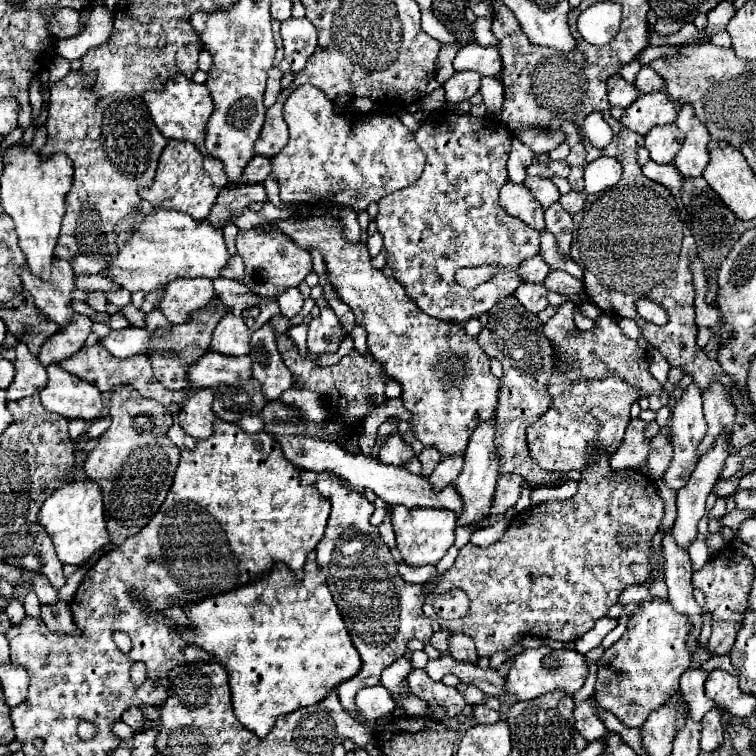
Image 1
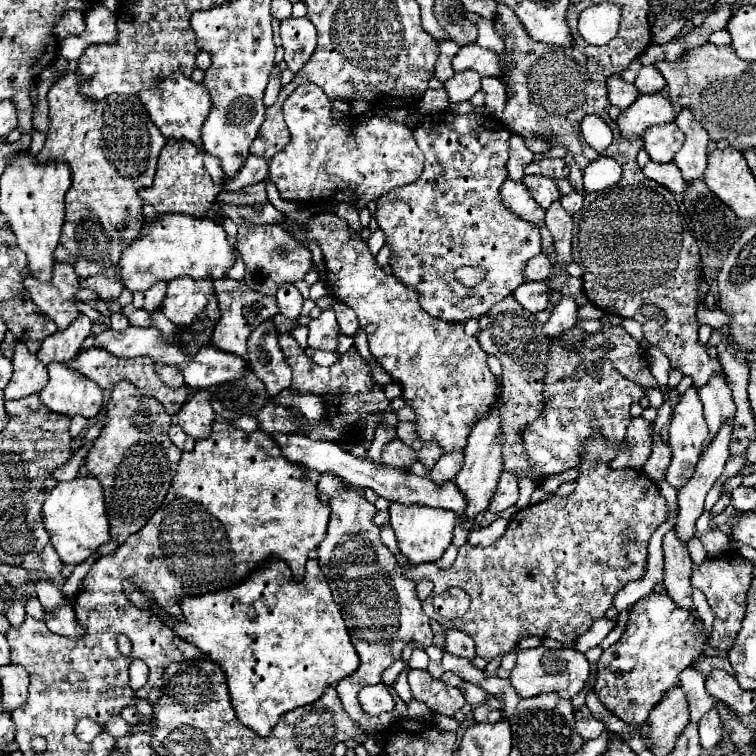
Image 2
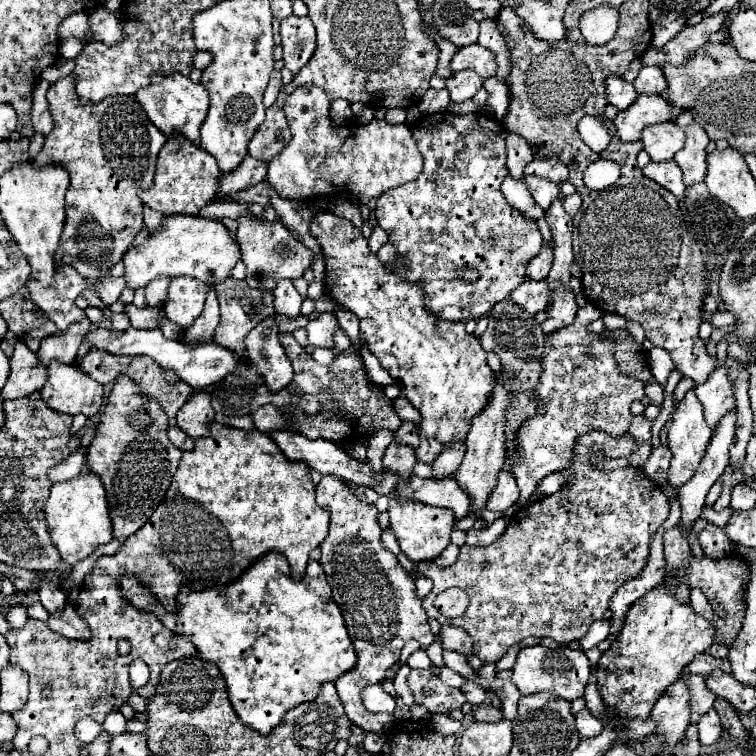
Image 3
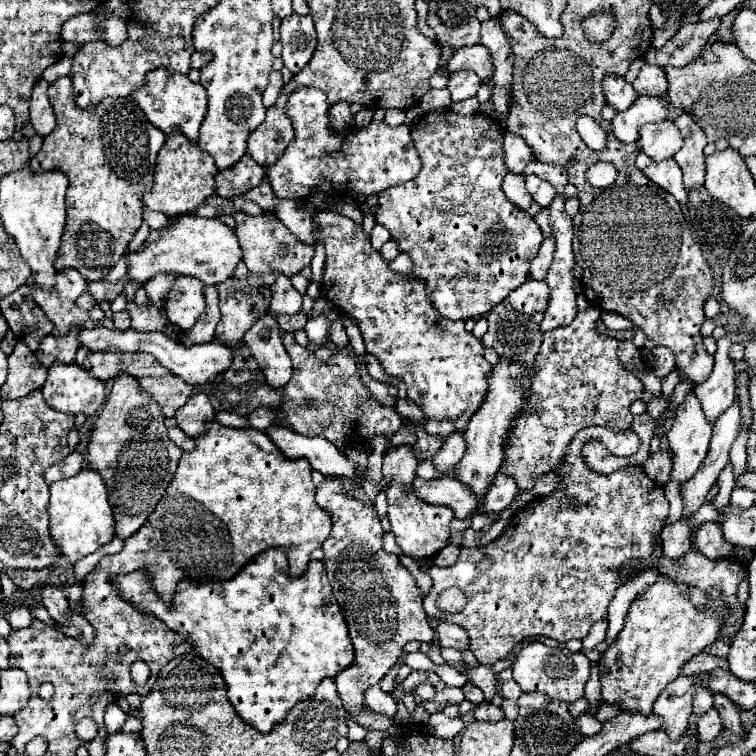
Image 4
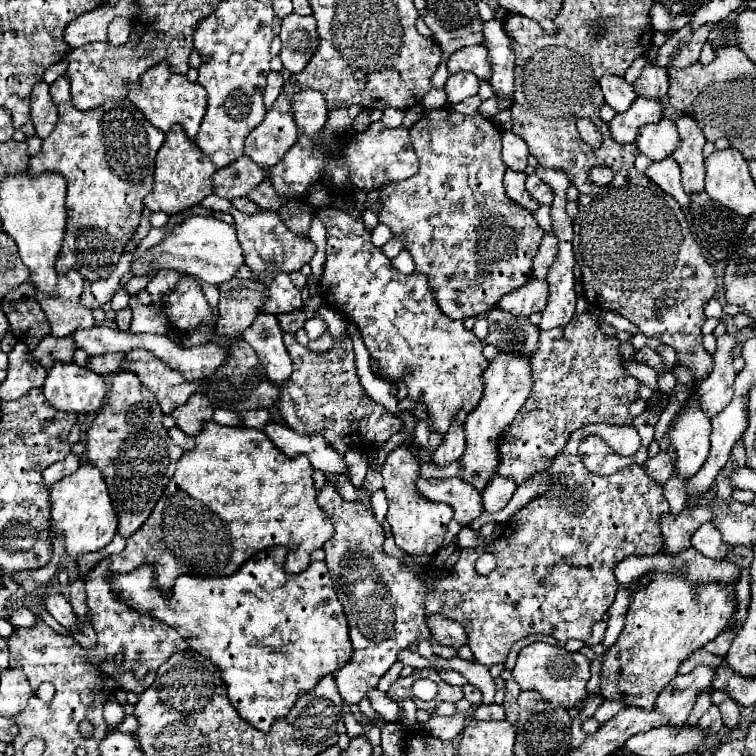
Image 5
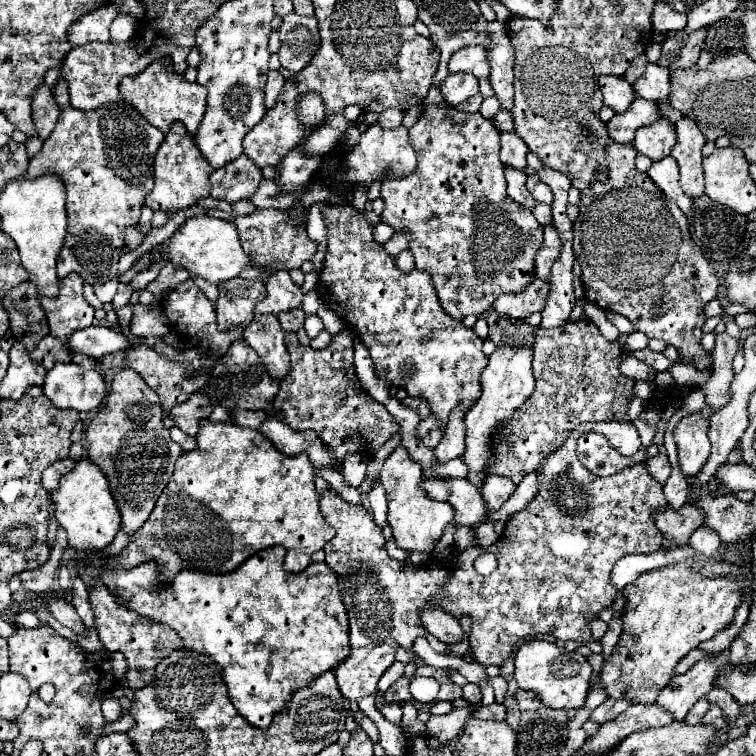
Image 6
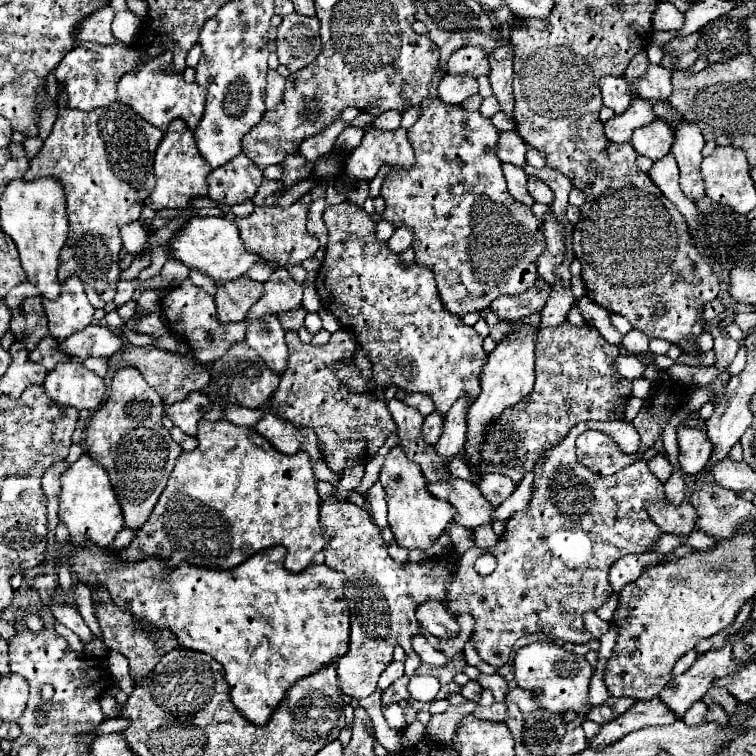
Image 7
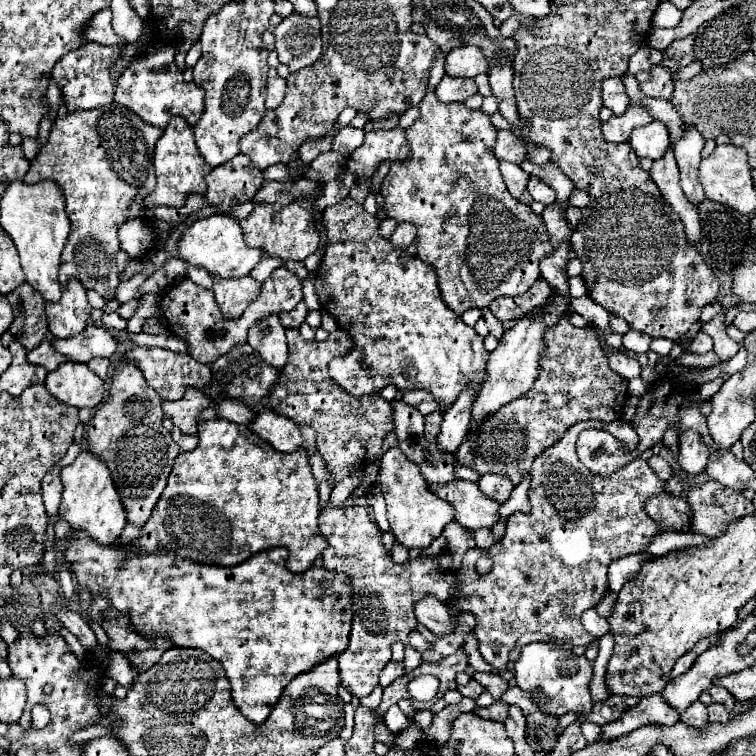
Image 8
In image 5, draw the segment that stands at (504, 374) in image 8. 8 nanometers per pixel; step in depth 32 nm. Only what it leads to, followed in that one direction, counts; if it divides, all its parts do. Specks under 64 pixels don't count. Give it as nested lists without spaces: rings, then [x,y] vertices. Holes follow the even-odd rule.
[[[500,350],[496,354],[496,358],[490,362],[490,366],[484,370],[482,380],[484,380],[484,394],[482,394],[478,406],[468,414],[468,418],[464,422],[466,452],[460,460],[464,466],[462,478],[468,480],[478,492],[484,490],[484,484],[494,474],[496,460],[498,460],[496,438],[504,432],[504,428],[508,428],[514,414],[522,408],[522,404],[528,400],[528,396],[532,392],[534,378],[532,378],[532,370],[530,370],[530,356]]]

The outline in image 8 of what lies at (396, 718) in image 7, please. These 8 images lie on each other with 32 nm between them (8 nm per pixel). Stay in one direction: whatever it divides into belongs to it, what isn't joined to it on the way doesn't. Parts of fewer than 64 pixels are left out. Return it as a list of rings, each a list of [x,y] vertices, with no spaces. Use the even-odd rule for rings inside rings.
[[[396,704],[390,706],[390,708],[386,710],[386,714],[384,714],[384,722],[386,722],[388,730],[394,732],[394,734],[400,734],[400,732],[404,732],[404,730],[408,730],[408,728],[414,726],[414,722],[412,722],[408,716],[404,716],[402,710],[400,710]]]

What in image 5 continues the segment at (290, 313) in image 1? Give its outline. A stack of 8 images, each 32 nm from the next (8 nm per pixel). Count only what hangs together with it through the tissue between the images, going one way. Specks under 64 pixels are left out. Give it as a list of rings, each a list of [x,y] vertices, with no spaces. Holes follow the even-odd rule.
[[[286,272],[276,274],[268,282],[268,300],[262,304],[260,312],[266,314],[282,314],[282,312],[294,312],[302,308],[302,294],[292,284],[290,276]]]

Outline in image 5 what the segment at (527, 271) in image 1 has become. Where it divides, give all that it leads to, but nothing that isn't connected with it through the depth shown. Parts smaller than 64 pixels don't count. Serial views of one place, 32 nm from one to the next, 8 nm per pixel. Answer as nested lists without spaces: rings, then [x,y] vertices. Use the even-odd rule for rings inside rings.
[[[546,232],[542,242],[540,242],[540,250],[532,262],[532,276],[546,280],[548,276],[548,268],[550,264],[556,260],[556,252],[558,252],[558,240],[554,232]]]

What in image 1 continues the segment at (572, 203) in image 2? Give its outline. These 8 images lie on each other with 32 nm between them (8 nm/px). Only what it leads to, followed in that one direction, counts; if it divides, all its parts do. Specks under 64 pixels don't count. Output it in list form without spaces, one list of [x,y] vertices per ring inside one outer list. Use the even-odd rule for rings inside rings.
[[[568,192],[568,194],[560,196],[560,204],[562,204],[562,208],[566,212],[576,214],[582,208],[582,204],[584,204],[584,194],[580,194],[580,192]]]

